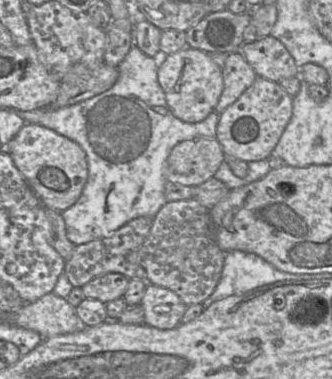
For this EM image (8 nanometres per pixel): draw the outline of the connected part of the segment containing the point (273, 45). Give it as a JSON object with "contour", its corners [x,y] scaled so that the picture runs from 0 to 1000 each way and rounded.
{"contour":[[[819,92],[738,111],[720,137],[780,203],[840,219],[852,208],[901,201],[901,177],[886,153]]]}

